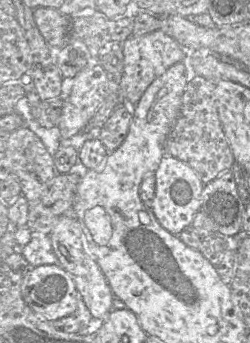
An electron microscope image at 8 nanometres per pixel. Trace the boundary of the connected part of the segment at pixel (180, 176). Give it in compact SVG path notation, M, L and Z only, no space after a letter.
M169 155L163 156L154 175L155 196L150 209L160 225L177 236L191 226L195 214L200 210L205 185L189 165Z

